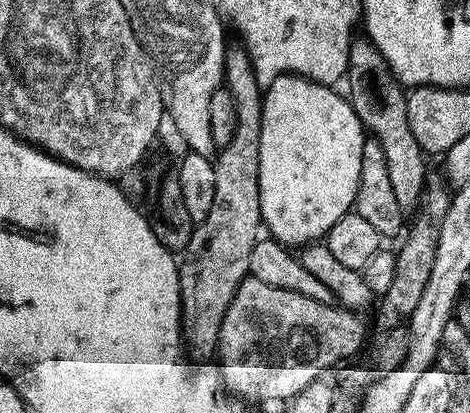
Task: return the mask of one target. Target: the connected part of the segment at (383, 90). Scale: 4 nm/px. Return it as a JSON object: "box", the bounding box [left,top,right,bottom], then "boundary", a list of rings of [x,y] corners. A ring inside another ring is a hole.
{"box":[347,38,427,210],"boundary":[[[355,38],[349,47],[347,58],[347,99],[359,118],[361,127],[370,137],[383,146],[383,155],[387,161],[387,174],[395,198],[399,198],[399,206],[403,210],[418,207],[421,195],[425,193],[425,160],[427,154],[415,142],[415,134],[411,134],[411,125],[407,122],[406,89],[393,76],[387,66],[383,54],[367,38]]]}

